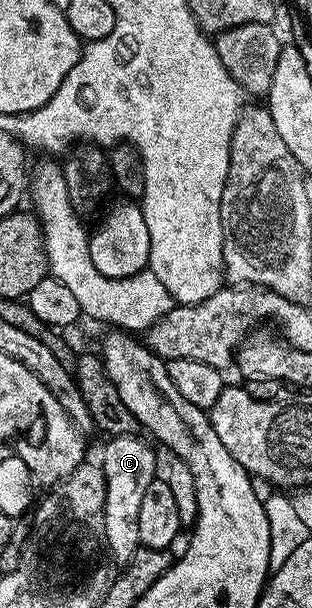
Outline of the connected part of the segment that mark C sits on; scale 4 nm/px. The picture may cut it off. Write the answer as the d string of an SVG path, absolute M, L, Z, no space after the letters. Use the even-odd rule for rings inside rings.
M139 434L117 435L107 440L104 447L104 480L106 481L106 499L104 505L104 542L108 554L117 564L130 562L134 553L141 548L138 537L138 513L142 506L142 497L146 494L146 485L156 477L156 450L147 438L139 439Z

